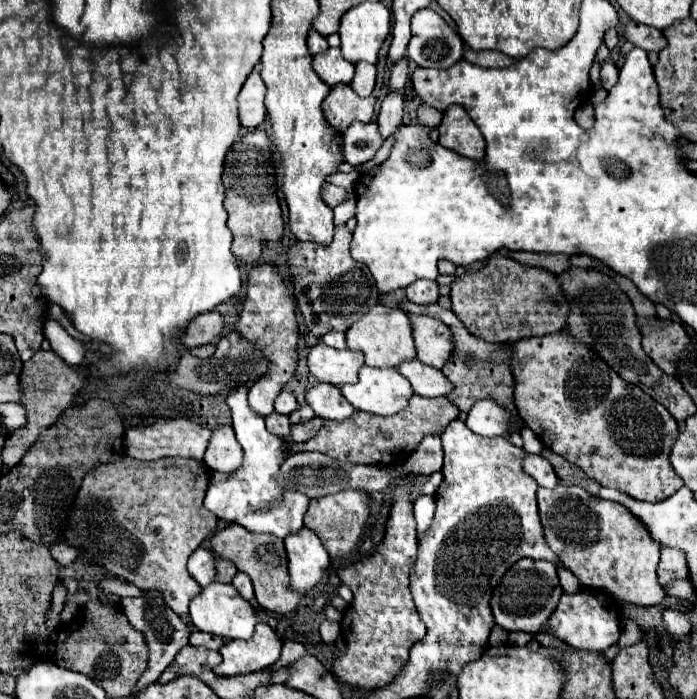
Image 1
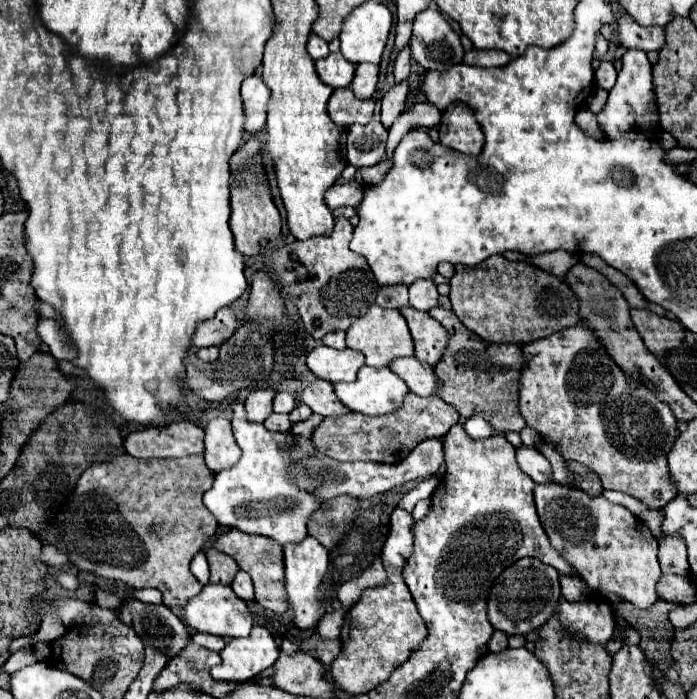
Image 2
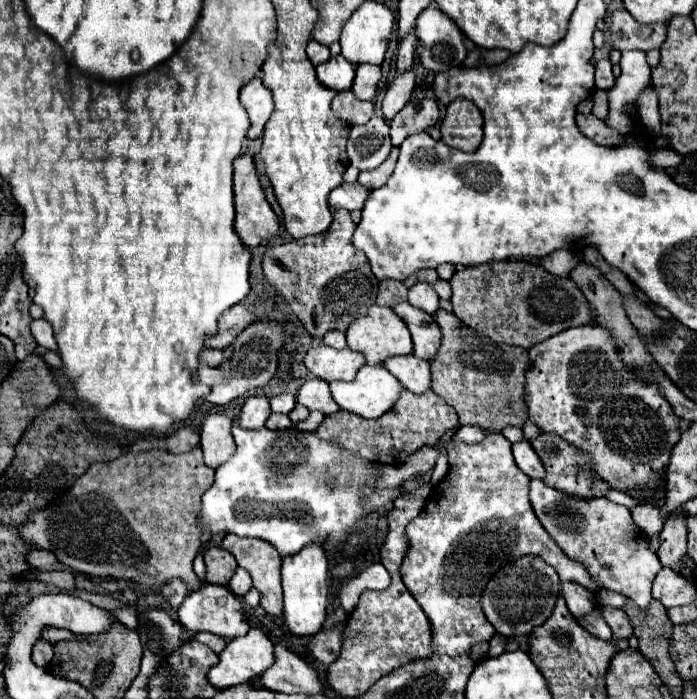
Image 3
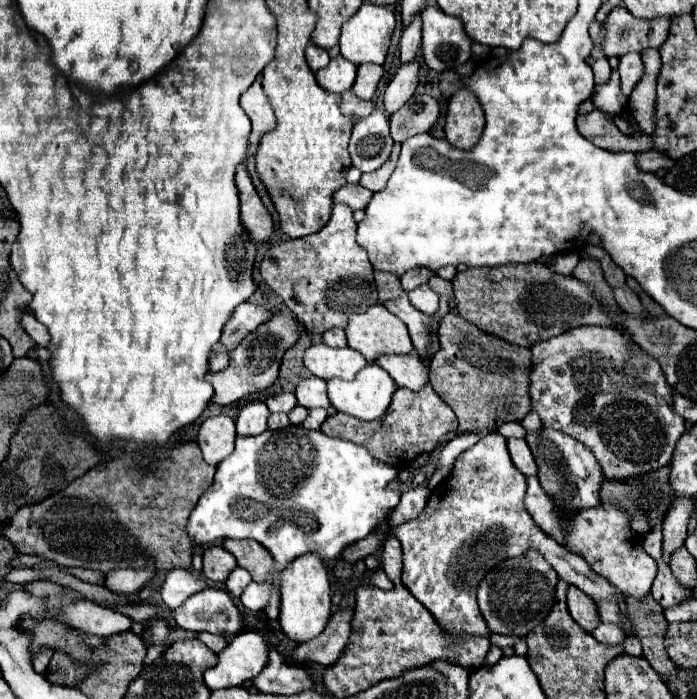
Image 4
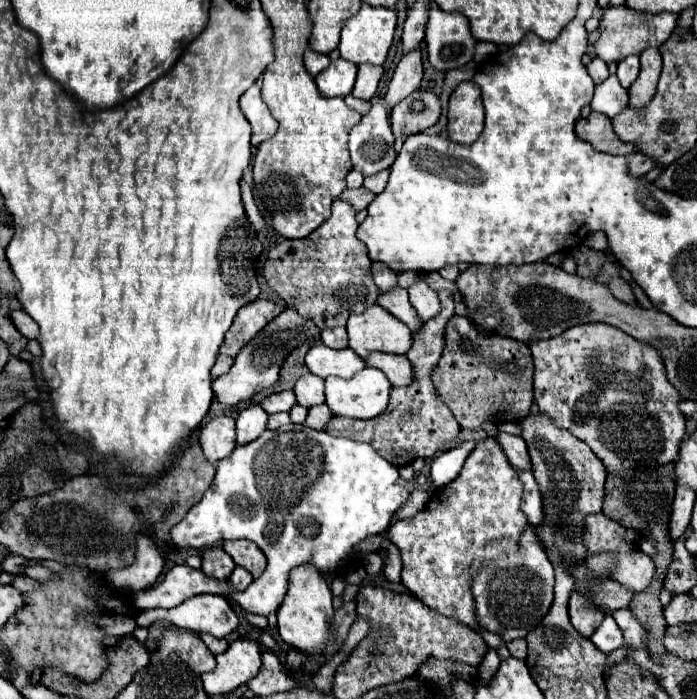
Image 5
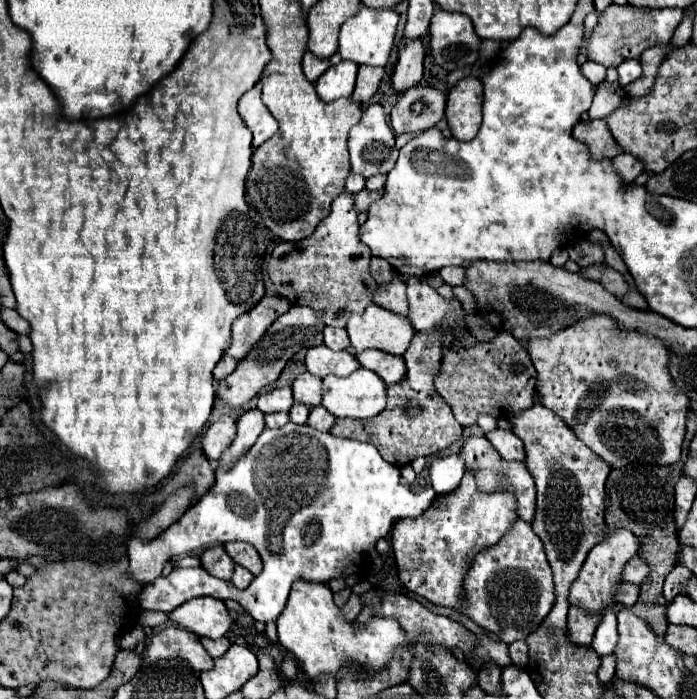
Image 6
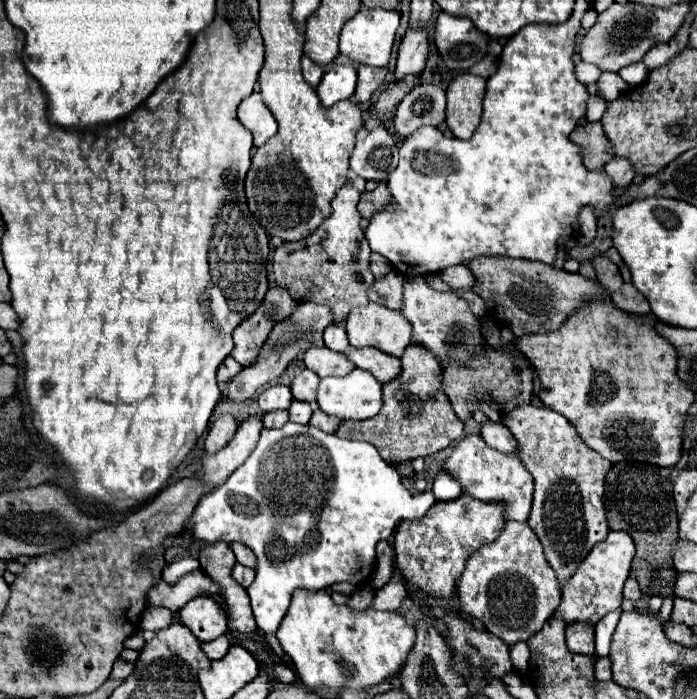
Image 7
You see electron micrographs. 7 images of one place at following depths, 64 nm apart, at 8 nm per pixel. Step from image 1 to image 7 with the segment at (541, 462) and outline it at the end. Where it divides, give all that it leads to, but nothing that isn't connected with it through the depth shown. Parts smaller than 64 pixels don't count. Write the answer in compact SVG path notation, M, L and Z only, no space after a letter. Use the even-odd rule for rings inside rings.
M488 420L488 422L480 424L480 436L484 438L484 442L488 446L492 446L492 448L496 448L500 452L506 452L506 454L516 452L516 440L502 422Z

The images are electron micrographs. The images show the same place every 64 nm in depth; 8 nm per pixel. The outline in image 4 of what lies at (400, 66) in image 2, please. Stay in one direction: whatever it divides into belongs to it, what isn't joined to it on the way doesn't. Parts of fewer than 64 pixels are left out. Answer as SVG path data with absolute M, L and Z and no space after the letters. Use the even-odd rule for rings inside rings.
M416 14L412 18L412 22L402 30L402 40L400 40L400 60L402 62L412 60L420 50L420 38L422 38L420 22L422 22L422 18L420 18L420 14Z

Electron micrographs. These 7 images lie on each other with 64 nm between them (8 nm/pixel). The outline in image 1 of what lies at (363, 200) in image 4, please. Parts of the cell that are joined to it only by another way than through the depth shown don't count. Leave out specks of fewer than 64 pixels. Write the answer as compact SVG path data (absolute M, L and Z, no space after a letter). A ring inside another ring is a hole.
M326 184L326 186L322 188L322 198L324 198L324 202L326 202L330 208L336 208L336 206L342 204L344 200L348 200L350 194L348 194L348 190L342 188L342 186Z

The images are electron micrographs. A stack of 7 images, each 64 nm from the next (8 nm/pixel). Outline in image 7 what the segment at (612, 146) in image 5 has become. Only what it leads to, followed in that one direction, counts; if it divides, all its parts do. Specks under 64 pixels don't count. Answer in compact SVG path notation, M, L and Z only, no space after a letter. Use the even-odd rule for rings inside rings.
M588 122L570 134L570 140L582 148L582 162L588 170L604 170L602 166L614 158L614 150L610 140L604 136L600 122Z

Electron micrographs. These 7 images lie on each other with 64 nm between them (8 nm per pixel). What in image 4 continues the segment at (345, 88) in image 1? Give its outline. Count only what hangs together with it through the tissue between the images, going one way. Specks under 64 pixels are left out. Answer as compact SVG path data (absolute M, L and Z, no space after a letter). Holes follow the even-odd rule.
M346 92L346 94L342 94L340 108L342 108L344 114L356 116L356 118L364 118L364 116L368 116L368 114L374 110L374 104L356 98L352 92Z

